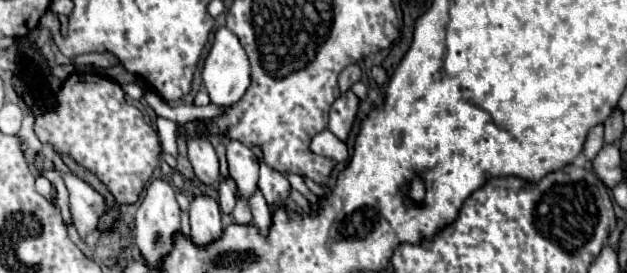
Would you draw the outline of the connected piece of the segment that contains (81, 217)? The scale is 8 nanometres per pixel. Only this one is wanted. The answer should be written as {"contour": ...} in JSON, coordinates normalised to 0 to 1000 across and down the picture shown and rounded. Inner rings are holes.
{"contour":[[[99,634],[99,656],[102,656],[105,692],[112,707],[115,817],[124,839],[124,861],[134,875],[140,853],[147,853],[153,839],[156,788],[166,780],[169,744],[144,678],[137,678],[121,641]]]}

